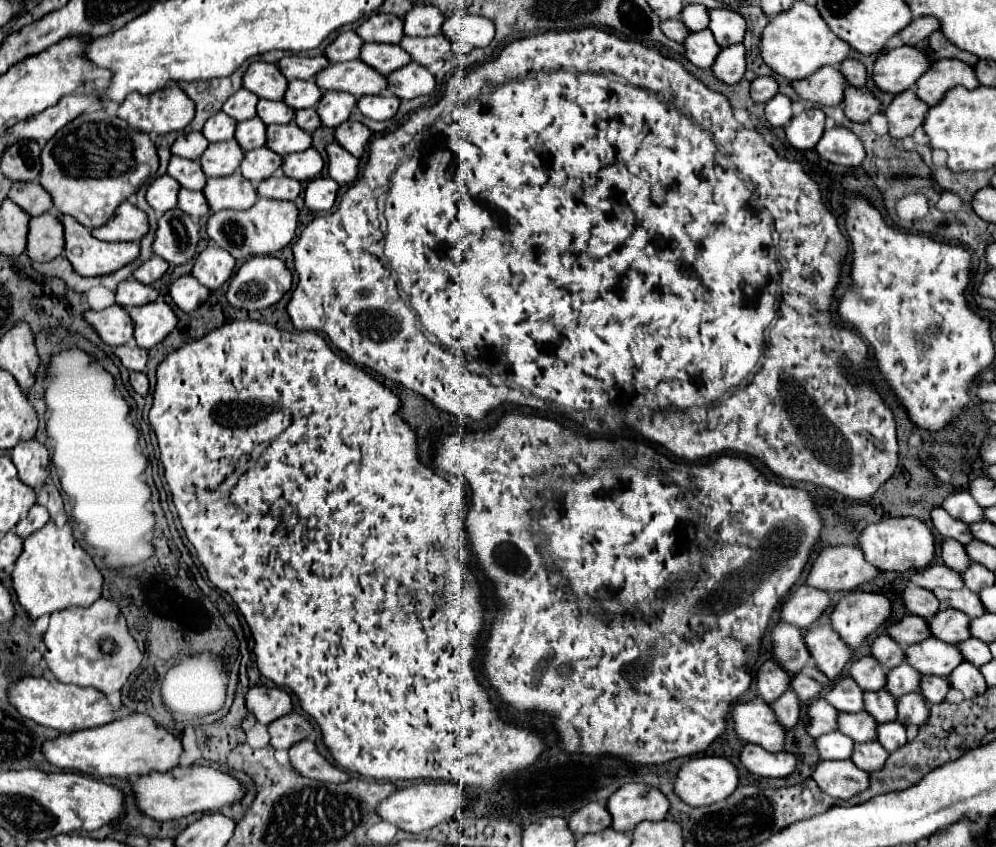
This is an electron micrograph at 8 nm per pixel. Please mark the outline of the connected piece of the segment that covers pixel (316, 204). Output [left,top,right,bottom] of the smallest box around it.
[305,177,339,211]

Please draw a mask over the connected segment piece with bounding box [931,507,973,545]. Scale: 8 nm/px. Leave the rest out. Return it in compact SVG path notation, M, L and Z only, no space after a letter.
M941 507L931 511L931 523L941 537L953 537L955 541L959 541L963 545L973 539L969 525L963 525L963 521L959 521L959 519L951 519L949 513L945 513Z

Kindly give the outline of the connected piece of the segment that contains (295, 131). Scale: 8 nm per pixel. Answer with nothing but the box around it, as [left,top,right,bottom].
[267,123,311,157]

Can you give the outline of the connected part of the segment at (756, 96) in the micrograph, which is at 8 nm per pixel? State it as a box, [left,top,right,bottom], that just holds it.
[751,77,777,103]

